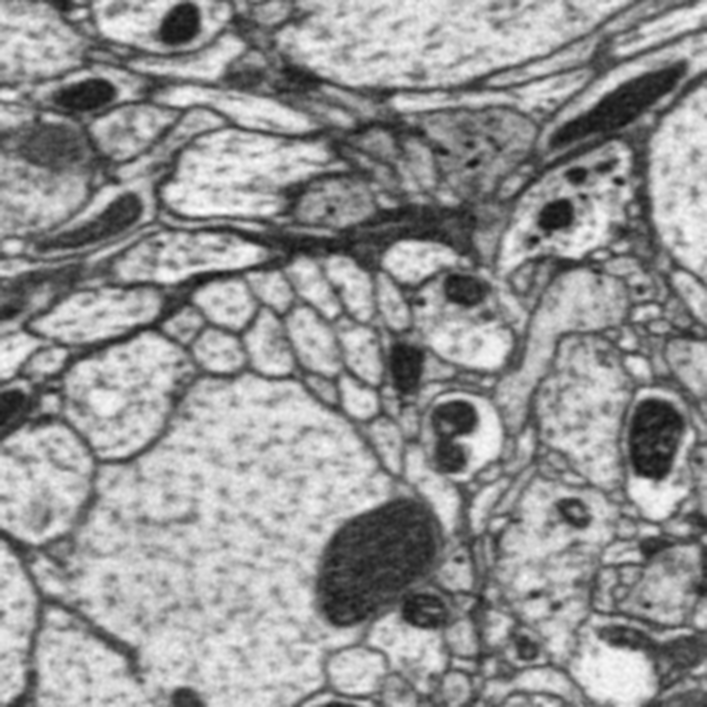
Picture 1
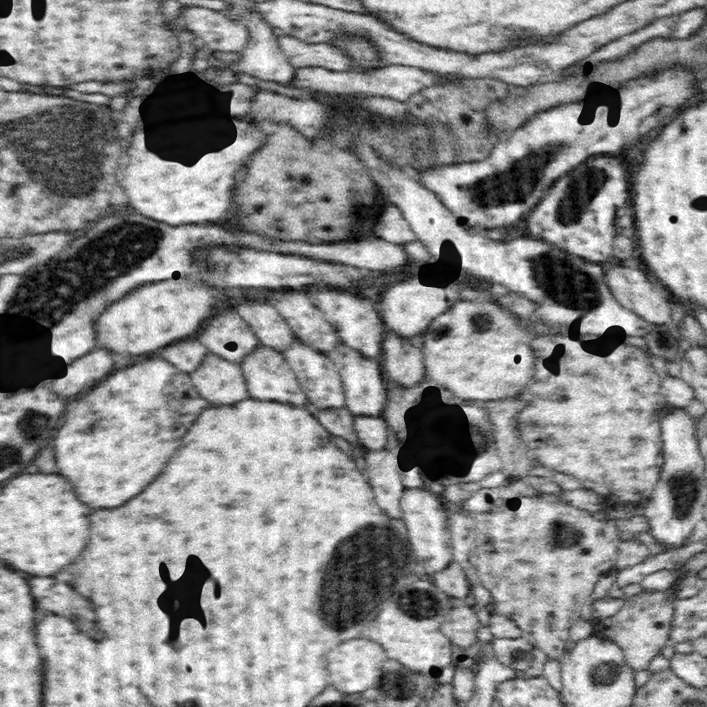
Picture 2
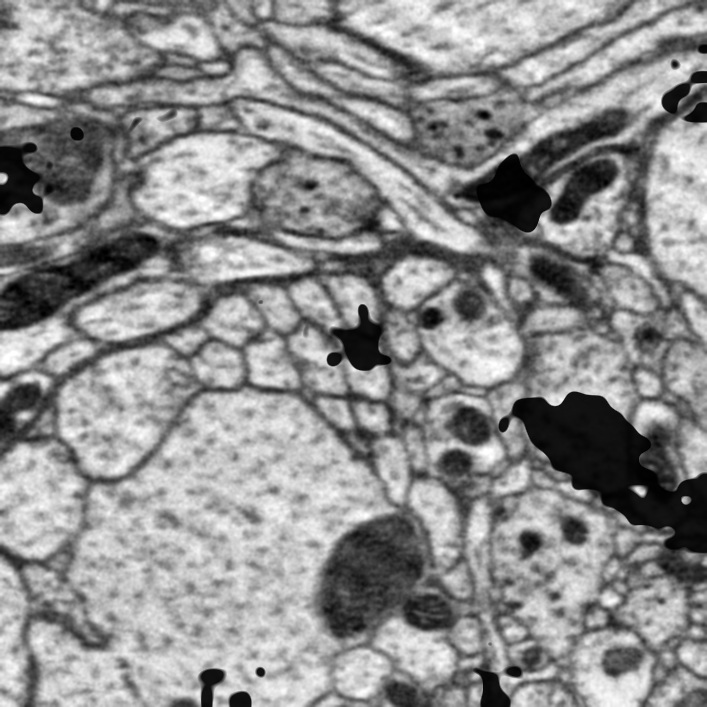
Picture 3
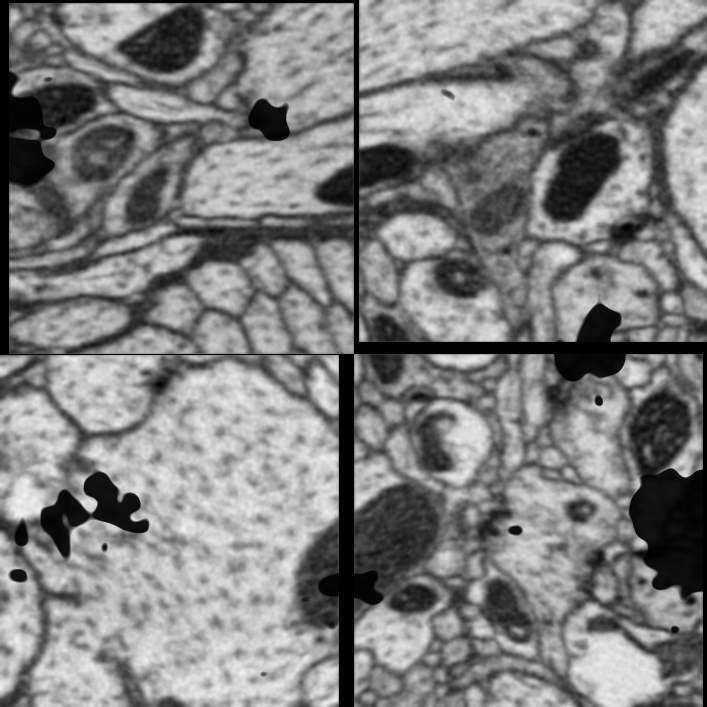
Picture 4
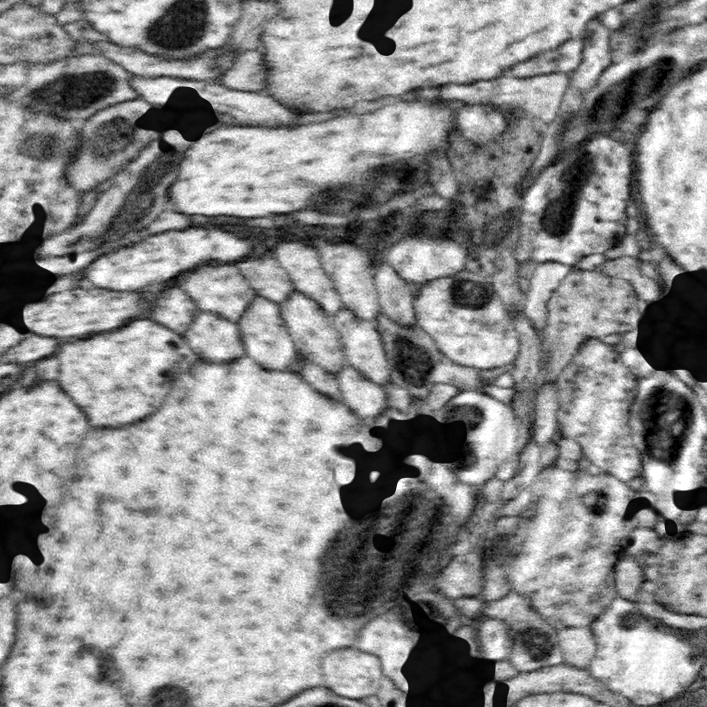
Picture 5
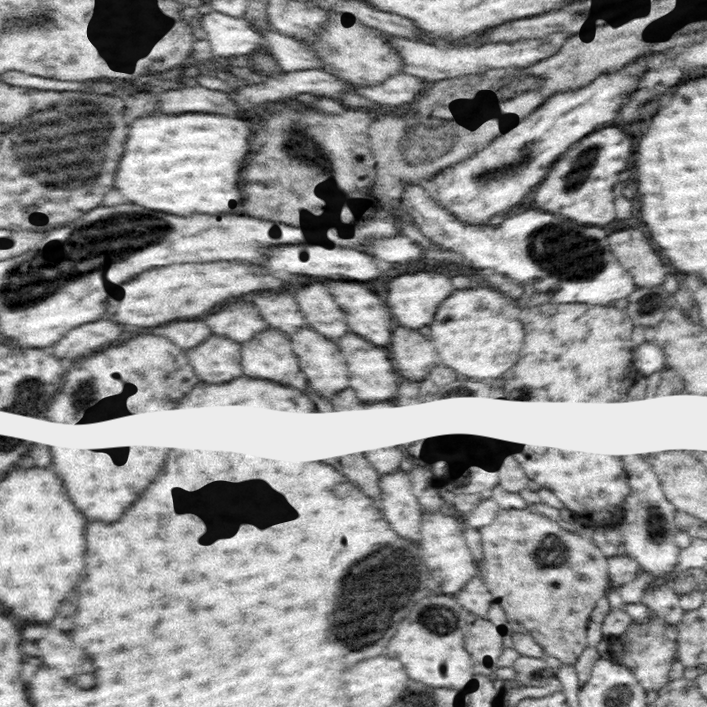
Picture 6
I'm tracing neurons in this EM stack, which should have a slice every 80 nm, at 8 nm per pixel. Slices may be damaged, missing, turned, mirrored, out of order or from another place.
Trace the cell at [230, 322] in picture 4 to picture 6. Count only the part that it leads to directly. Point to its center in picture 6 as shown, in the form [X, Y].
[218, 361]

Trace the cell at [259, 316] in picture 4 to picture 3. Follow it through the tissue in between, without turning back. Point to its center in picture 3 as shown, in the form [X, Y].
[269, 365]

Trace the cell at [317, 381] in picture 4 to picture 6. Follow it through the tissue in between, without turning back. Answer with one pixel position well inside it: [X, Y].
[384, 453]

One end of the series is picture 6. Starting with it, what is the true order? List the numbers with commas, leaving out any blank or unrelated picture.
6, 2, 3, 1, 5, 4

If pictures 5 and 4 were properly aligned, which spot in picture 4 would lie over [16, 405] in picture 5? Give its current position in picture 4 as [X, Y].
[4, 423]

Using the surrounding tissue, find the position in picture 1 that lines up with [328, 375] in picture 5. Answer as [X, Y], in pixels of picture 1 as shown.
[323, 372]

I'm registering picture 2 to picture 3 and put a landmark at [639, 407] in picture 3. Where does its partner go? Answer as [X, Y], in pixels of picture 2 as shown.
[667, 409]

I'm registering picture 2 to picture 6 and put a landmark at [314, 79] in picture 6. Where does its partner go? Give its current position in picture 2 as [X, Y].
[314, 76]

